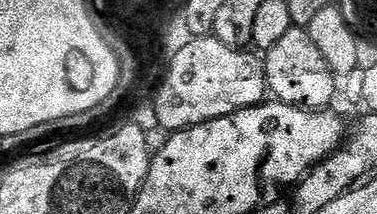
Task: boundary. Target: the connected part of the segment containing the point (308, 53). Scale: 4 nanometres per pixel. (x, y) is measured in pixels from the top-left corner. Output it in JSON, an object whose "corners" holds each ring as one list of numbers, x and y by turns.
{"corners":[[292,26,285,36,277,40,265,51,262,59,263,71,267,77,267,88,270,97,277,102,284,102,287,106,302,110,325,110,335,98,335,82,337,75,325,64,325,56,317,49,317,44,309,36,309,32,302,26]]}

